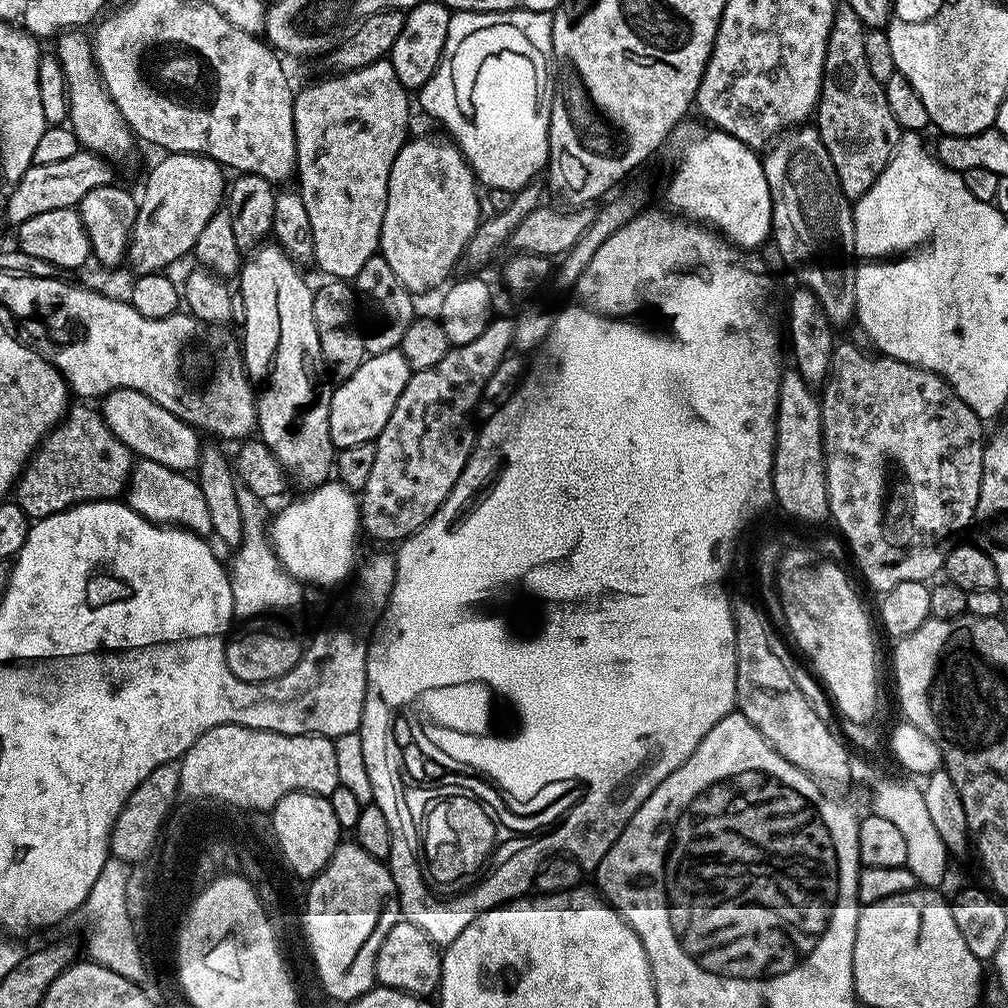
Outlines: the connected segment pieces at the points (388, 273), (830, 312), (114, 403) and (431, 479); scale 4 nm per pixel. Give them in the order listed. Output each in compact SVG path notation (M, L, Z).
M379 254L370 258L366 266L356 276L355 291L358 293L359 307L362 309L362 331L364 334L364 351L368 356L382 354L385 350L399 348L402 334L406 334L406 326L416 319L418 309L412 305L413 293L409 292L402 282L398 282L398 274L390 270L390 262Z
M796 126L785 131L763 153L764 173L772 195L772 235L771 239L782 250L785 265L796 263L796 276L803 287L809 288L818 298L826 318L834 326L853 323L856 315L856 281L857 265L852 264L856 256L856 239L854 238L854 222L852 221L853 205L844 195L838 182L838 174L834 170L834 162L830 162L830 154L820 137L820 130L815 126Z
M119 388L103 397L102 404L102 415L109 430L137 457L153 460L170 470L182 473L199 465L202 441L199 440L201 437L197 429L170 414L170 410L158 406L158 402L154 402L146 394L129 388Z
M493 318L488 321L486 330L474 338L474 342L449 347L446 358L442 358L438 366L412 373L406 382L406 390L402 390L402 398L398 398L398 406L394 406L394 414L390 414L390 422L382 426L382 434L374 442L374 467L370 470L370 479L366 481L363 492L358 496L360 527L365 537L399 542L413 536L439 513L448 495L456 491L456 483L464 475L464 467L472 456L478 435L477 429L472 429L472 416L490 374L494 374L498 362L513 351L513 332L511 319Z

